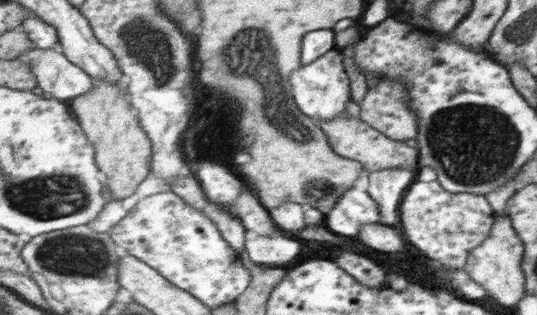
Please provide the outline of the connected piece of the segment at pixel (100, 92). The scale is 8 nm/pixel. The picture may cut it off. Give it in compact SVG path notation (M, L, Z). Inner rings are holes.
M99 79L93 91L71 102L75 114L83 120L83 126L93 128L87 130L87 134L91 140L95 140L95 148L99 148L99 166L115 180L113 192L123 200L127 200L127 196L135 196L135 192L139 192L139 188L151 180L152 164L155 164L155 144L143 127L140 111L135 110L130 95L126 83Z

